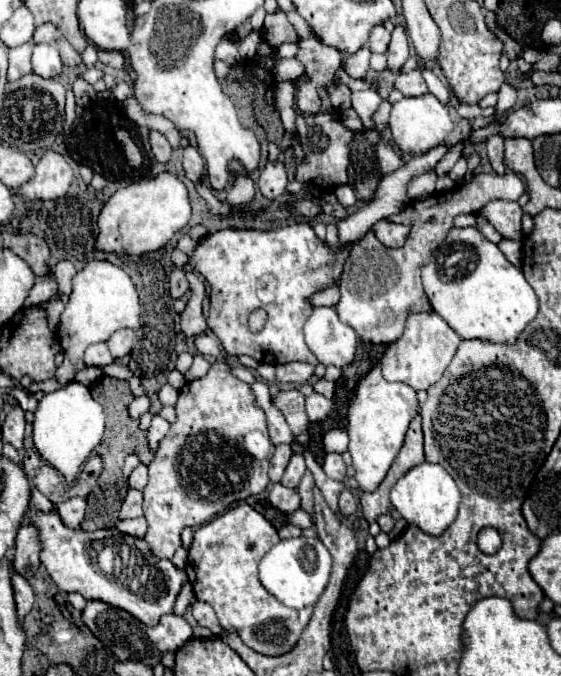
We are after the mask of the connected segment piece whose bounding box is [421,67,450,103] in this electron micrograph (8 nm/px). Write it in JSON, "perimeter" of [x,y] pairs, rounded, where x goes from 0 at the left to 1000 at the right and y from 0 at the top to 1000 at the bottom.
{"perimeter":[[[754,99],[750,109],[761,124],[766,138],[774,139],[788,152],[797,152],[802,138],[786,118],[763,101]]]}

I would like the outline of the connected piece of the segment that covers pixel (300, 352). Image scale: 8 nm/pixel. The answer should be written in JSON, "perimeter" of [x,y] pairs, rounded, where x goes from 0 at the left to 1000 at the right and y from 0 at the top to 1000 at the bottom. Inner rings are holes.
{"perimeter":[[[545,328],[478,343],[392,340],[364,349],[339,379],[339,391],[374,423],[374,488],[414,527],[442,524],[474,538],[531,533],[563,541],[567,533],[538,494],[538,482],[556,462],[549,441],[567,426],[602,417],[620,373],[624,364],[585,367],[560,349],[560,340]],[[460,456],[474,459],[478,470],[463,491],[449,491],[442,470]]]}

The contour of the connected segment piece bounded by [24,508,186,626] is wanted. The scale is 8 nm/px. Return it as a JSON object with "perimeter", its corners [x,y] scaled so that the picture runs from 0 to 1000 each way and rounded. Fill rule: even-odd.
{"perimeter":[[[53,751],[43,760],[43,772],[68,781],[68,799],[71,799],[71,831],[82,837],[93,858],[100,858],[103,870],[114,876],[143,876],[153,888],[189,888],[193,893],[203,893],[225,905],[232,905],[239,914],[246,914],[253,923],[275,926],[282,923],[285,911],[296,905],[307,905],[310,888],[332,861],[332,849],[317,843],[303,828],[282,828],[267,811],[260,811],[257,799],[242,799],[235,793],[225,793],[225,831],[217,828],[217,790],[207,781],[189,784],[168,784],[153,787],[146,781],[125,784],[107,760],[100,754],[75,757],[68,751]],[[196,799],[200,811],[200,843],[196,849],[178,840],[175,822],[182,808]],[[242,852],[242,876],[232,873],[232,864]]]}

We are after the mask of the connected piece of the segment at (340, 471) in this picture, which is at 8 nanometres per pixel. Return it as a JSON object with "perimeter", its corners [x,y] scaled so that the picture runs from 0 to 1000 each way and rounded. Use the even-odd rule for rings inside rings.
{"perimeter":[[[599,669],[578,675],[574,692],[578,692],[578,698],[581,698],[592,710],[606,710],[606,713],[610,713],[610,710],[617,707],[617,689],[613,689],[613,680],[610,680],[610,675],[599,672]]]}

